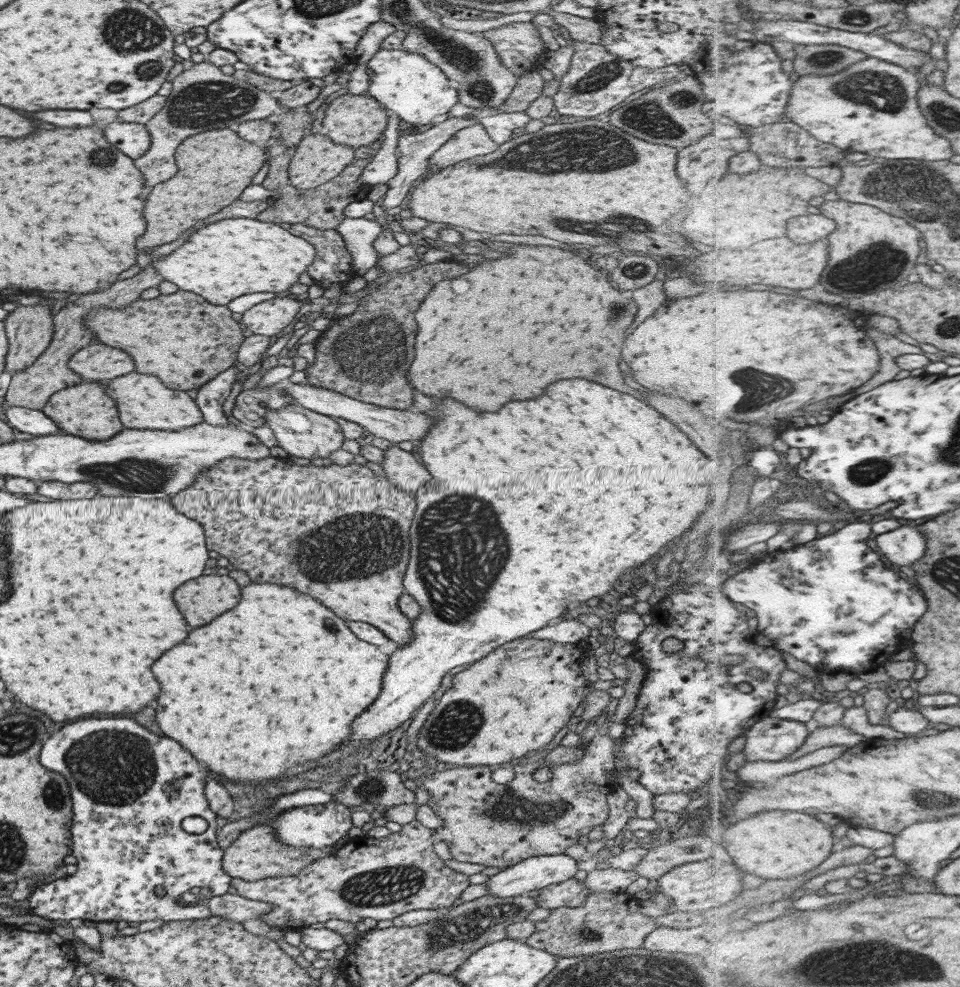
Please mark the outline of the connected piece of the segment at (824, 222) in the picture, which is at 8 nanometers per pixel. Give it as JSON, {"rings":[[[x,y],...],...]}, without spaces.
{"rings":[[[821,212],[819,214],[808,214],[809,216],[801,216],[799,222],[797,220],[789,222],[787,236],[793,242],[799,242],[799,244],[817,242],[827,238],[837,228],[837,222],[827,218]]]}

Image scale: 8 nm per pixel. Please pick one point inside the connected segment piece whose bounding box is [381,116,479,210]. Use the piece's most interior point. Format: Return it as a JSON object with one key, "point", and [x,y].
{"point":[414,147]}

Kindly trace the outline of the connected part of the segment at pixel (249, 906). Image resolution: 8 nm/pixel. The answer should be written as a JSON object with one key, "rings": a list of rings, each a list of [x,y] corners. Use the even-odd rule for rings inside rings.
{"rings":[[[223,893],[211,895],[205,902],[211,915],[223,917],[241,924],[249,918],[259,918],[261,913],[267,913],[271,906],[265,902],[253,901],[237,894]]]}

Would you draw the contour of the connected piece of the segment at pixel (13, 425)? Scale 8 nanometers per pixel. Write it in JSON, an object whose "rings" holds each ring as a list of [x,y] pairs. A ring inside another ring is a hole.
{"rings":[[[9,406],[2,410],[2,419],[11,429],[25,432],[36,437],[45,435],[61,434],[57,424],[47,418],[40,410],[33,410],[27,407]]]}

